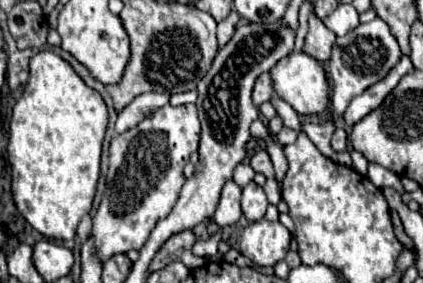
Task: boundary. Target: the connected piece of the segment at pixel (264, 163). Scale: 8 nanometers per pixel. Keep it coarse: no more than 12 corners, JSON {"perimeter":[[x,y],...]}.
{"perimeter":[[257,149],[251,157],[255,173],[275,177],[273,163],[265,149]]}

